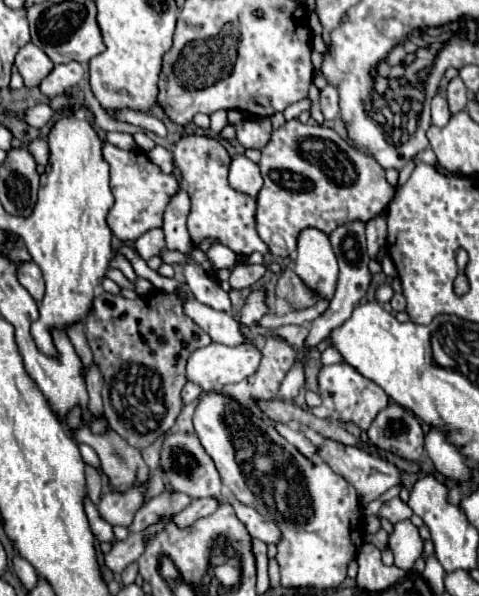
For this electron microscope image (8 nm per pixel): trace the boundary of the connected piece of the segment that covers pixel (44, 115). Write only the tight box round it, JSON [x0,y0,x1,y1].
[22,105,62,127]

